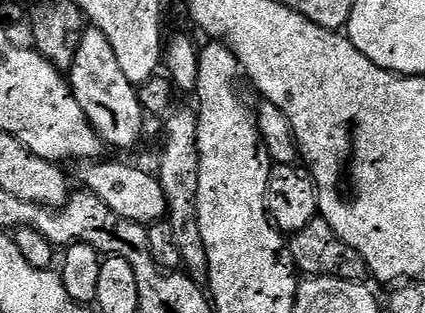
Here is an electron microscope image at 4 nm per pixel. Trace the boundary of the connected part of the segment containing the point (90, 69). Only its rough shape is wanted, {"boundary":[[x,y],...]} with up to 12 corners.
{"boundary":[[84,31],[69,70],[77,106],[108,149],[142,138],[145,113],[113,45]]}

